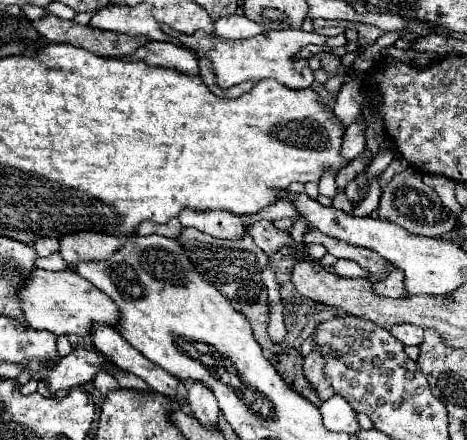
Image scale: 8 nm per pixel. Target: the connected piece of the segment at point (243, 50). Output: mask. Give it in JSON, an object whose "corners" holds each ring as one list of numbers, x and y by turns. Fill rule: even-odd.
{"corners":[[163,28,163,30,167,34,171,32,183,46,191,48,193,52,199,52,199,58,211,60,211,68,215,70,217,84,221,88,231,88,231,86,247,82,247,80,259,82,265,78,275,78,277,82,281,82,293,90,309,88,313,82,313,70,309,68,307,60,301,58,299,50,307,44,329,46,329,48,347,44,345,34,327,38,327,36,321,36,317,32,305,32,305,30,271,30,271,32,263,32,263,34,257,34,253,38,245,38,245,40,227,40,227,38,217,36,217,34,207,34,201,30,197,30,191,36,177,34,175,30,169,30,169,28]]}

